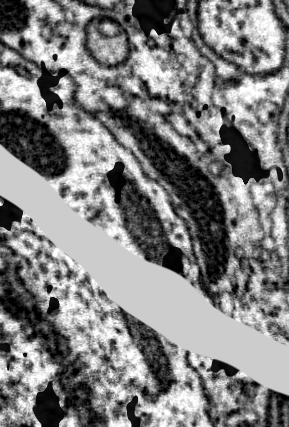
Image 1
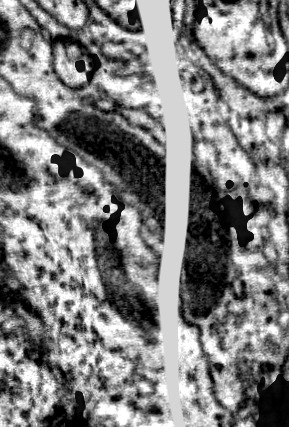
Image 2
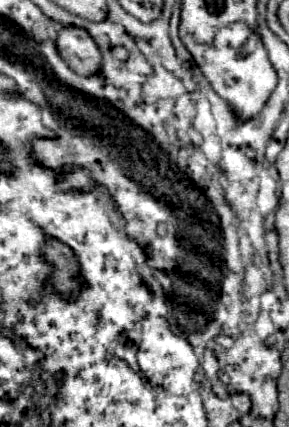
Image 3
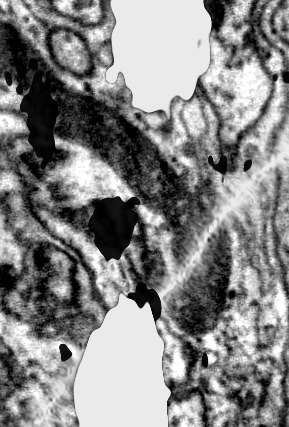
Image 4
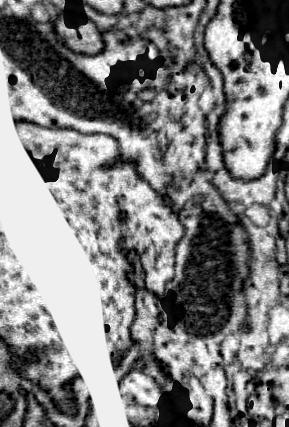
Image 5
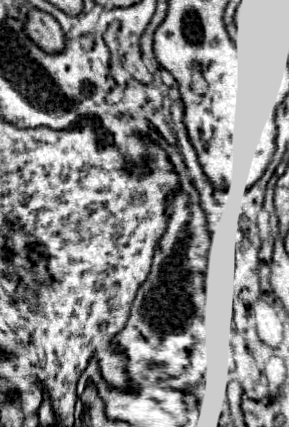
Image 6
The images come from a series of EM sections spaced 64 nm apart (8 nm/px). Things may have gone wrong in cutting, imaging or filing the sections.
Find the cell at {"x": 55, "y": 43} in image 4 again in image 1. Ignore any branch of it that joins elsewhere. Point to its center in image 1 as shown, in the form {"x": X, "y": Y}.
{"x": 108, "y": 51}

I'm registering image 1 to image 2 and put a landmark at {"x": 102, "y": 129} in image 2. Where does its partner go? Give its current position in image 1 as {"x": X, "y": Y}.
{"x": 127, "y": 109}

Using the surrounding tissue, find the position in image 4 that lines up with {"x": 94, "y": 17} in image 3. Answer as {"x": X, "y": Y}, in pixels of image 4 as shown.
{"x": 90, "y": 22}

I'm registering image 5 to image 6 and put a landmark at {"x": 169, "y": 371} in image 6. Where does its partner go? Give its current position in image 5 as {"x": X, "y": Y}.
{"x": 201, "y": 370}

